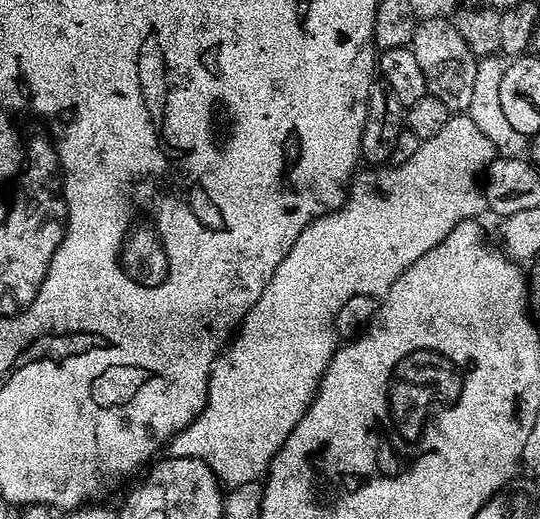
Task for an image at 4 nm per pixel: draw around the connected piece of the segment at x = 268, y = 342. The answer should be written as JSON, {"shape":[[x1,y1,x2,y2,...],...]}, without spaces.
{"shape":[[454,113,436,137,422,140,420,149,408,161,366,169,370,171,359,170,351,178,342,208,331,215,321,215,296,237,292,249,288,249,288,257,280,261,276,273,272,273,272,281,264,285,260,301,242,318,240,330,212,365,204,409,170,440,169,454,204,461,227,488,261,480,288,433,304,417,318,392,322,374,340,346,334,319,344,301,357,295,385,295,412,261,420,261,428,249,436,249,456,225,466,219,477,220,478,214,487,210,480,176,494,158,492,141,484,137,476,121,468,113]]}

